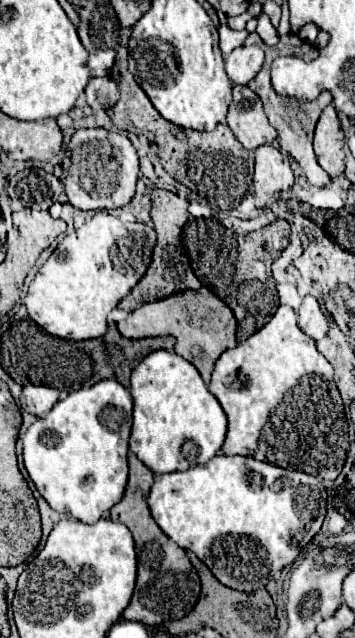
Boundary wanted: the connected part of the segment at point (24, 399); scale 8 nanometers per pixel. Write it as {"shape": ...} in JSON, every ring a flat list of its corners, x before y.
{"shape":[[26,385,20,397,22,407,36,417,44,417,56,405,56,401,58,401,58,391,44,385]]}

